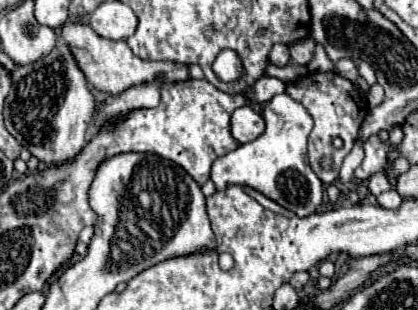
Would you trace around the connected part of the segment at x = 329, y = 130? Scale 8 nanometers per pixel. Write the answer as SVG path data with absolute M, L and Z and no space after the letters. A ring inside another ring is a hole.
M334 71L308 73L308 75L288 83L286 93L290 93L296 101L300 101L308 109L312 119L314 119L312 133L308 135L308 159L310 159L310 165L312 165L314 173L320 177L320 181L324 185L334 183L338 179L338 173L340 173L338 169L340 169L344 157L350 153L350 149L352 149L352 145L354 145L354 141L358 137L358 129L360 129L360 125L362 125L362 121L366 117L368 103L366 103L364 93L352 81L344 79L342 75L338 75ZM334 135L342 137L342 141L344 141L342 149L334 149L330 145ZM322 157L330 157L332 159L332 169L330 171L322 169L322 165L320 165Z

